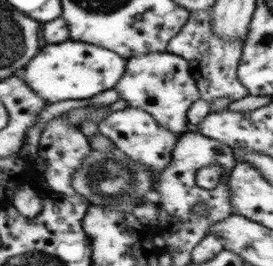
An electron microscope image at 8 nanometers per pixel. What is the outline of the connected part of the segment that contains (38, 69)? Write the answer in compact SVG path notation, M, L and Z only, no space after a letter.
M66 40L56 45L46 45L19 74L35 94L38 93L46 104L50 104L64 99L89 99L112 89L124 75L126 62L126 58L106 48Z

